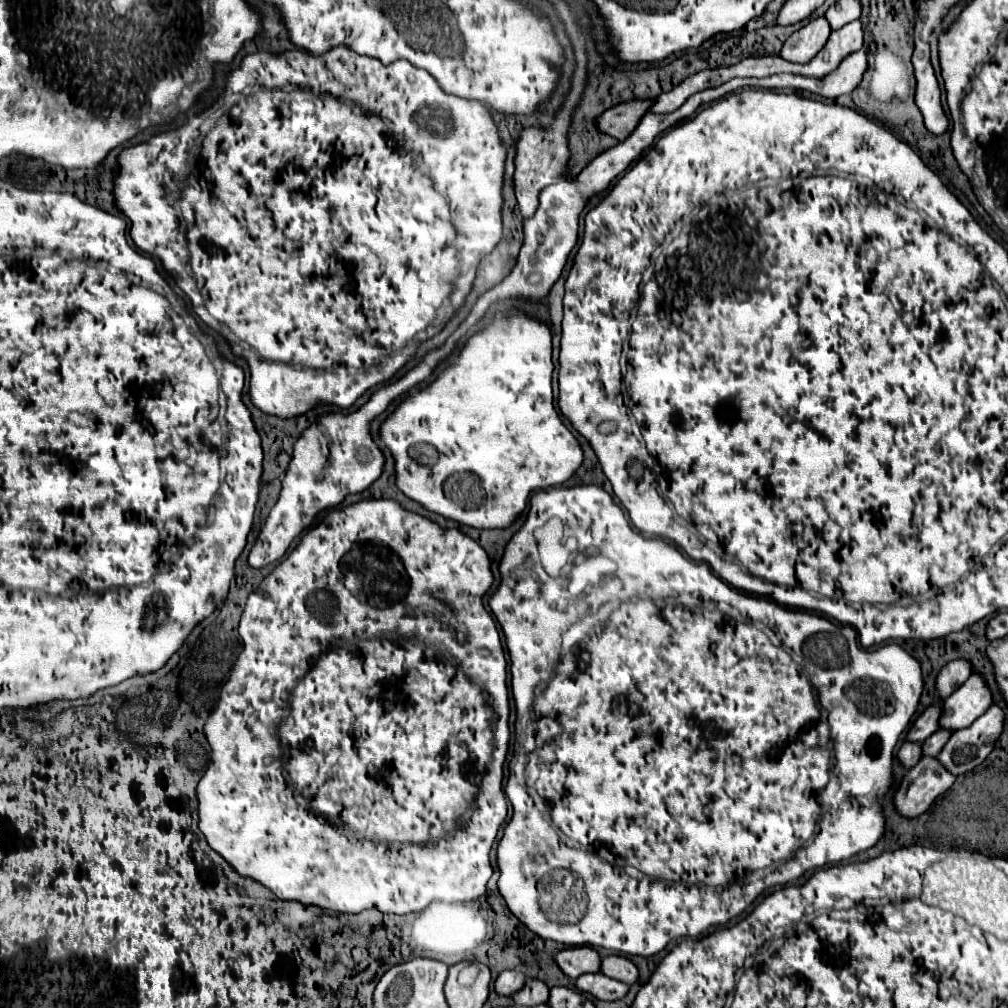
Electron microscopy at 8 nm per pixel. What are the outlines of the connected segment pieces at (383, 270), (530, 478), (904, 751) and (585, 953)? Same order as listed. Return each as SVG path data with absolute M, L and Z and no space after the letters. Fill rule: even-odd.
M334 48L324 56L314 56L310 52L300 52L300 50L284 54L268 54L268 52L250 54L244 58L240 68L230 72L224 98L226 104L230 104L228 114L224 114L216 122L216 126L208 132L206 138L200 140L200 144L196 144L200 138L200 122L196 116L176 132L164 132L152 138L148 144L124 150L118 158L120 174L116 178L116 188L114 188L116 206L132 222L130 234L134 244L142 252L158 256L164 262L166 270L174 274L176 284L192 298L194 312L208 326L212 326L216 332L224 334L230 340L234 354L244 356L244 359L248 360L252 372L250 396L252 402L262 412L280 418L292 418L308 412L318 402L328 402L340 408L348 408L368 388L388 380L390 376L394 376L394 372L415 357L417 349L410 349L412 346L409 346L409 342L418 332L425 332L427 339L432 338L451 319L448 318L442 324L438 312L454 298L454 278L458 276L460 268L460 258L456 252L458 246L460 248L468 246L468 266L478 266L480 258L492 252L500 242L502 236L500 208L502 208L506 150L500 142L498 130L488 110L480 102L456 98L452 94L442 92L442 88L436 84L436 80L432 80L432 76L408 64L406 60L398 60L384 66L380 64L380 60L376 62L370 56L348 52L348 48ZM340 184L346 184L344 192L346 208L340 208L340 204L344 204L344 200L340 200ZM176 200L180 200L180 212L188 222L188 230L180 230Z
M518 308L498 310L490 318L490 322L486 324L486 328L482 332L476 332L474 336L470 336L464 342L464 346L458 350L458 356L454 358L454 362L448 364L448 368L444 368L430 382L430 386L422 388L420 392L416 392L412 396L406 396L398 404L398 408L380 424L380 440L382 440L384 448L388 448L392 458L394 458L396 486L400 488L400 492L404 496L408 496L410 500L418 502L428 512L434 512L434 514L438 514L438 516L442 516L446 520L454 520L458 524L466 524L470 528L478 528L478 530L510 528L514 524L514 520L524 512L532 492L564 484L566 480L572 478L572 474L580 468L580 464L584 460L582 446L578 444L576 436L564 426L564 422L560 420L558 412L554 410L554 404L552 404L552 372L554 372L554 364L552 364L552 332L550 332L548 324L544 324L542 320L538 320L538 318L526 314L524 310L518 310Z
M918 742L916 744L902 744L896 758L904 766L904 770L910 770L920 760L920 744Z
M576 946L576 948L566 948L554 954L556 966L572 980L586 972L596 972L600 968L600 954L588 946Z

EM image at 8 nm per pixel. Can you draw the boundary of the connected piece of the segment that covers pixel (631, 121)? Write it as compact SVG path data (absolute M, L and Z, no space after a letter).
M632 100L612 106L596 118L596 128L616 140L626 140L650 106L652 100Z

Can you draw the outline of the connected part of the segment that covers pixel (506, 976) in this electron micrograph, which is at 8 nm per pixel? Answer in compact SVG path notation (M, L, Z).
M504 970L494 980L494 992L500 996L512 996L522 984L526 982L526 976L516 970Z

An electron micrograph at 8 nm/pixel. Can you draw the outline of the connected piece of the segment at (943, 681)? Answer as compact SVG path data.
M954 660L948 662L940 674L936 676L936 694L938 698L950 696L956 688L960 688L968 678L970 678L970 662L968 660Z

